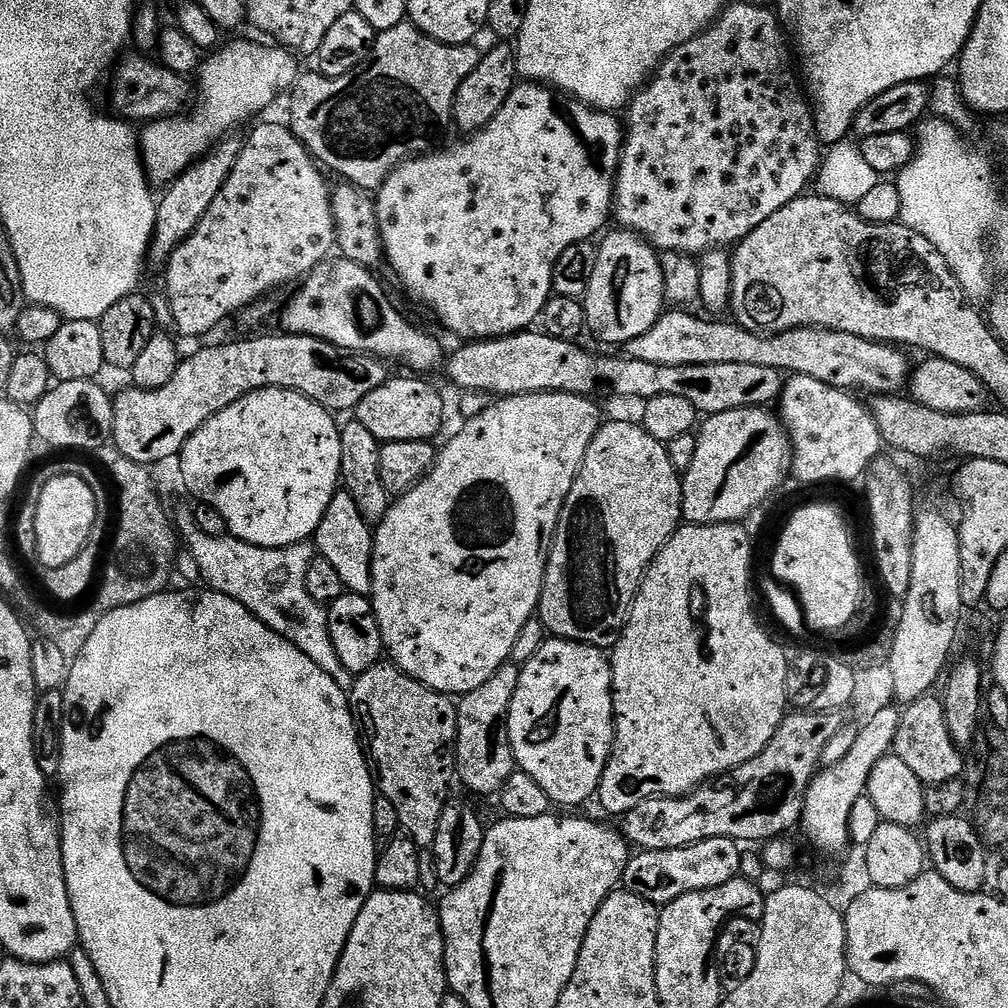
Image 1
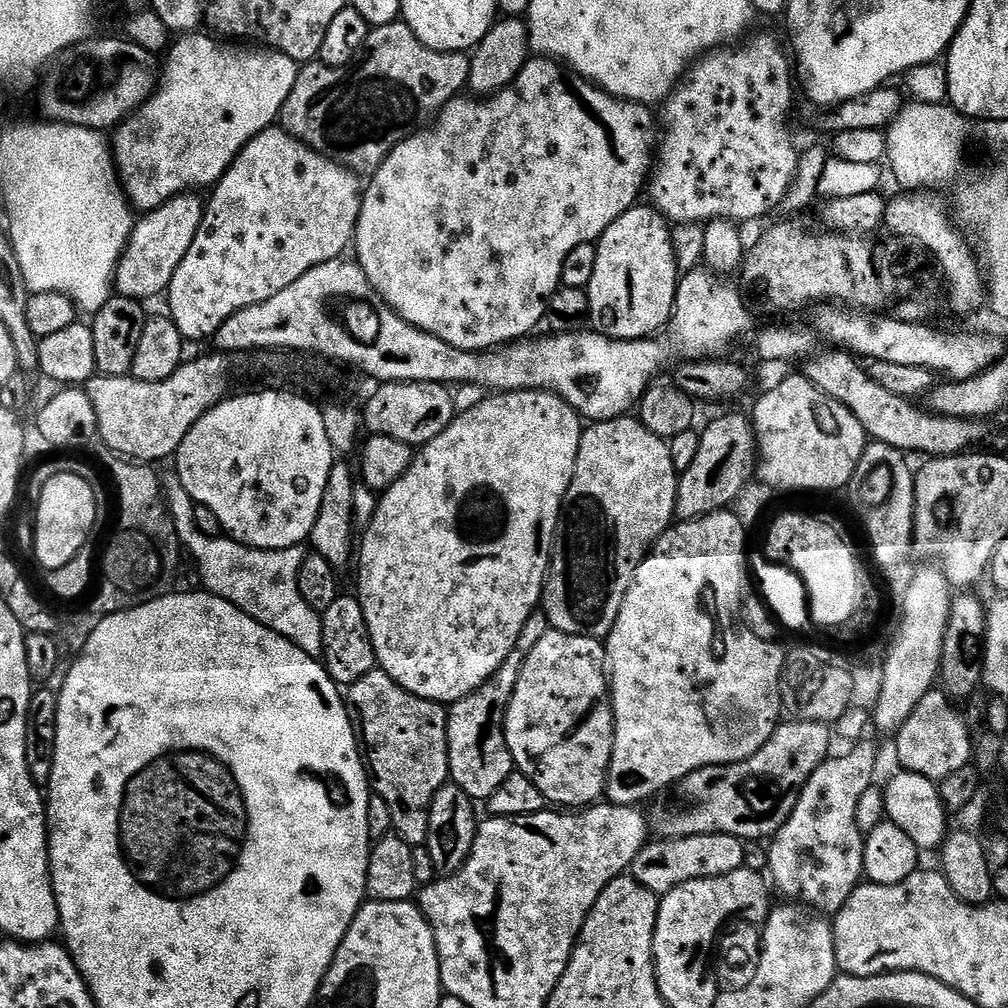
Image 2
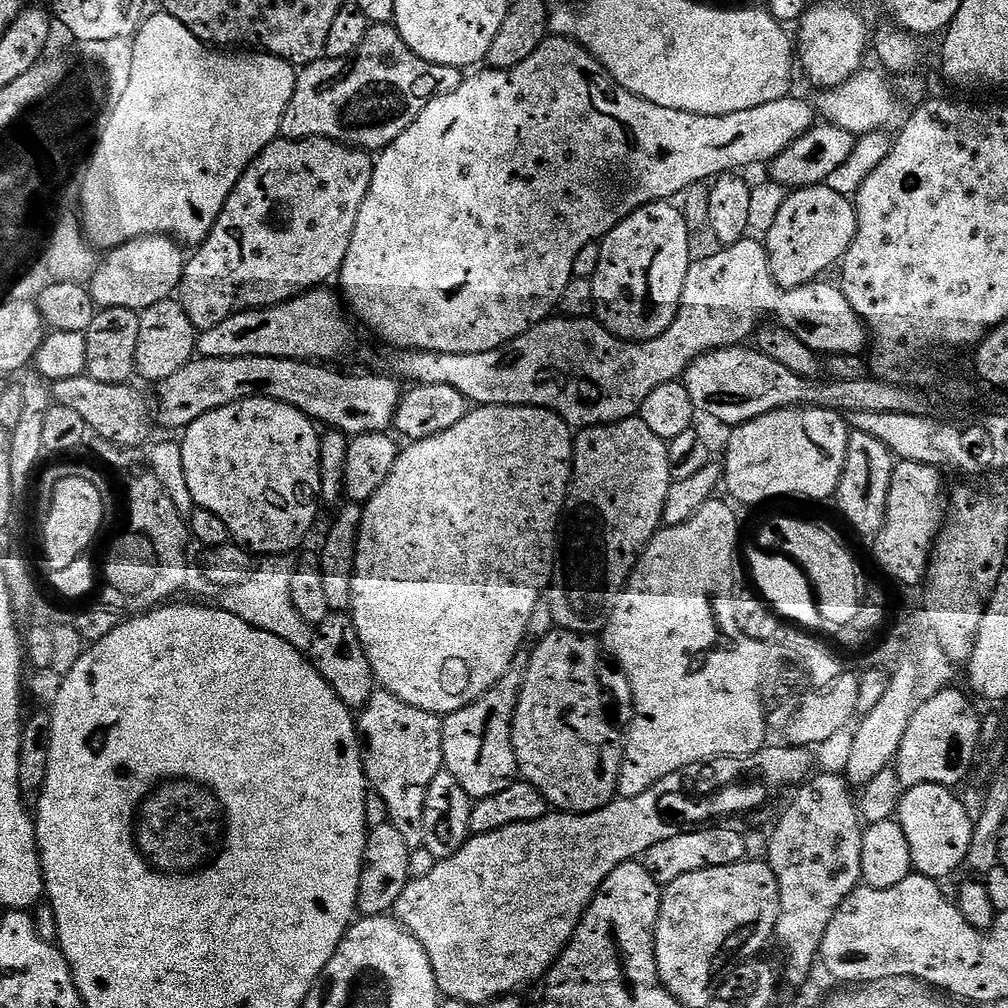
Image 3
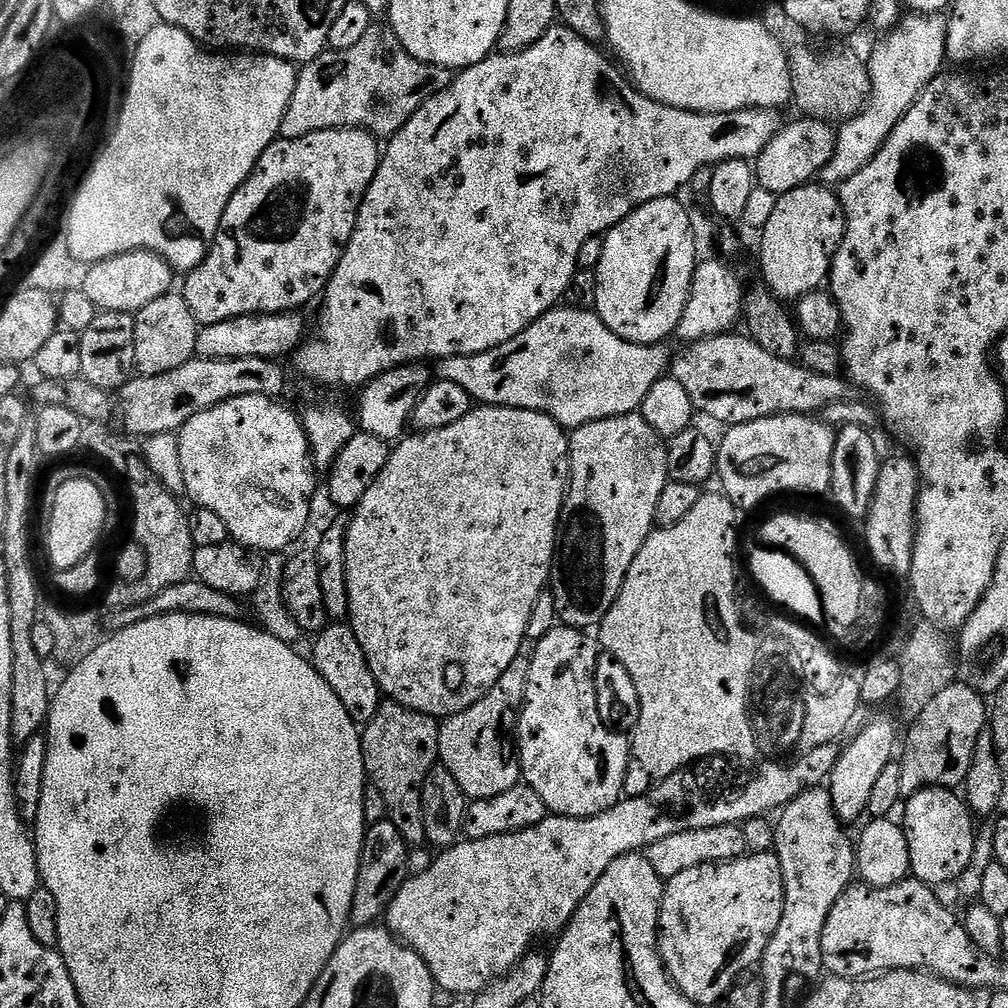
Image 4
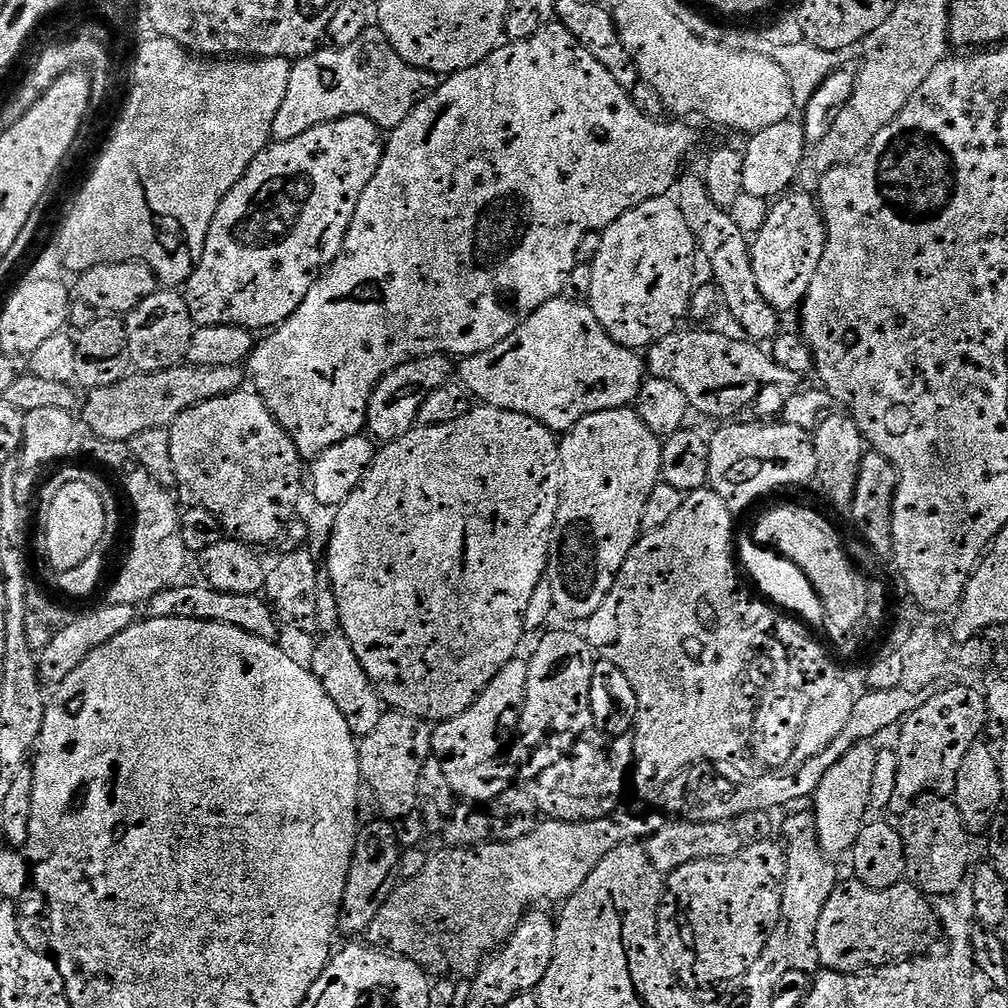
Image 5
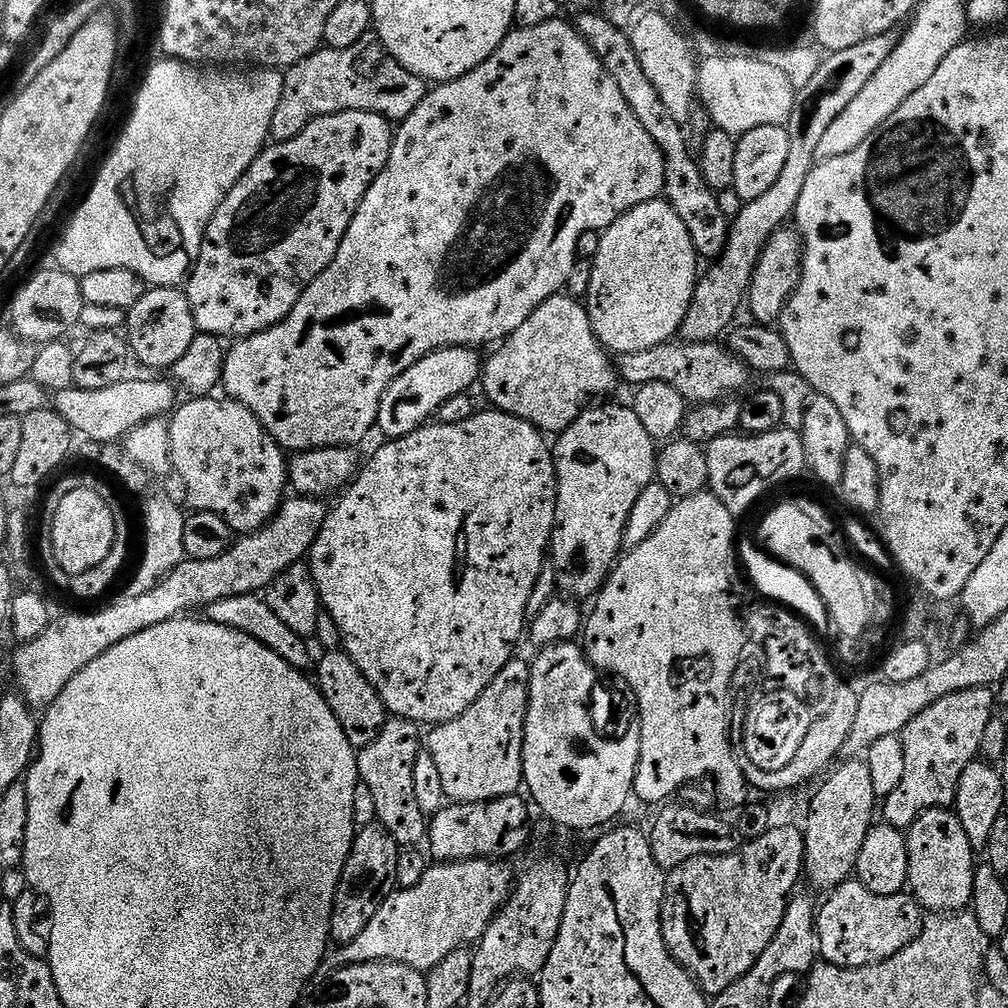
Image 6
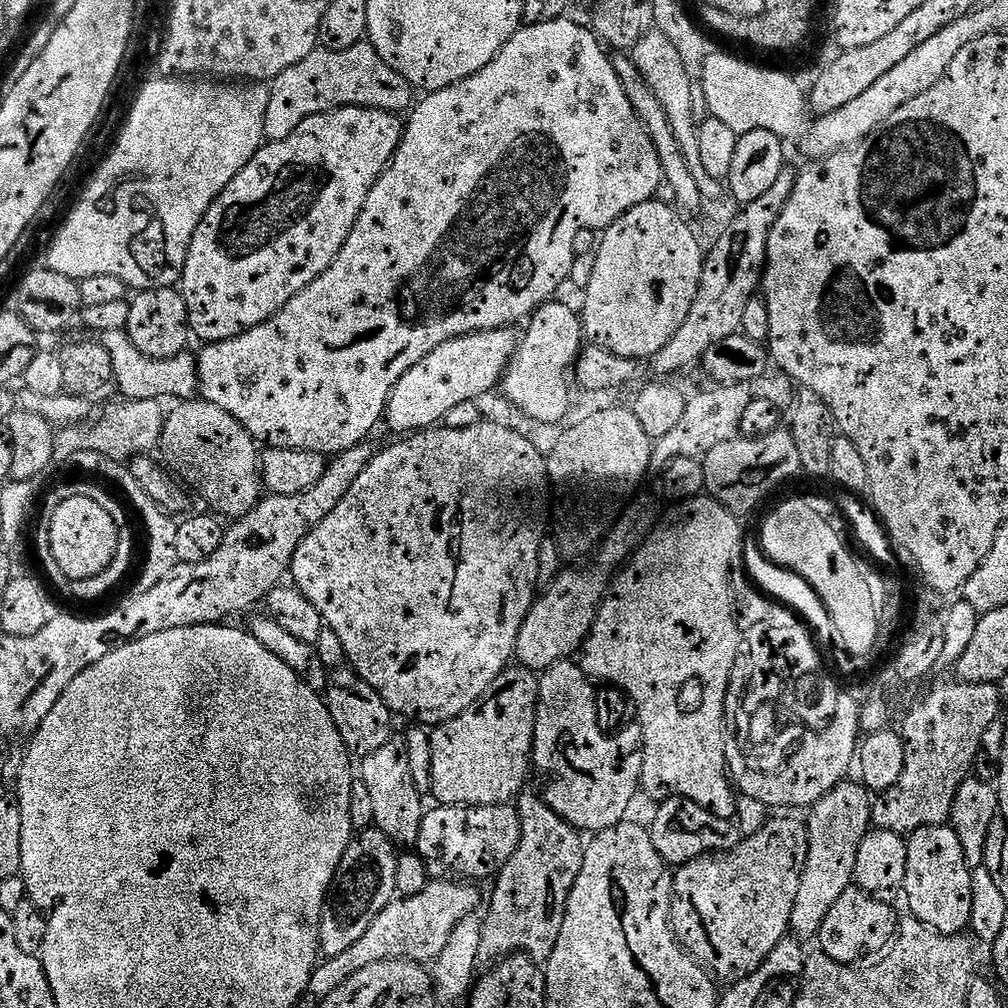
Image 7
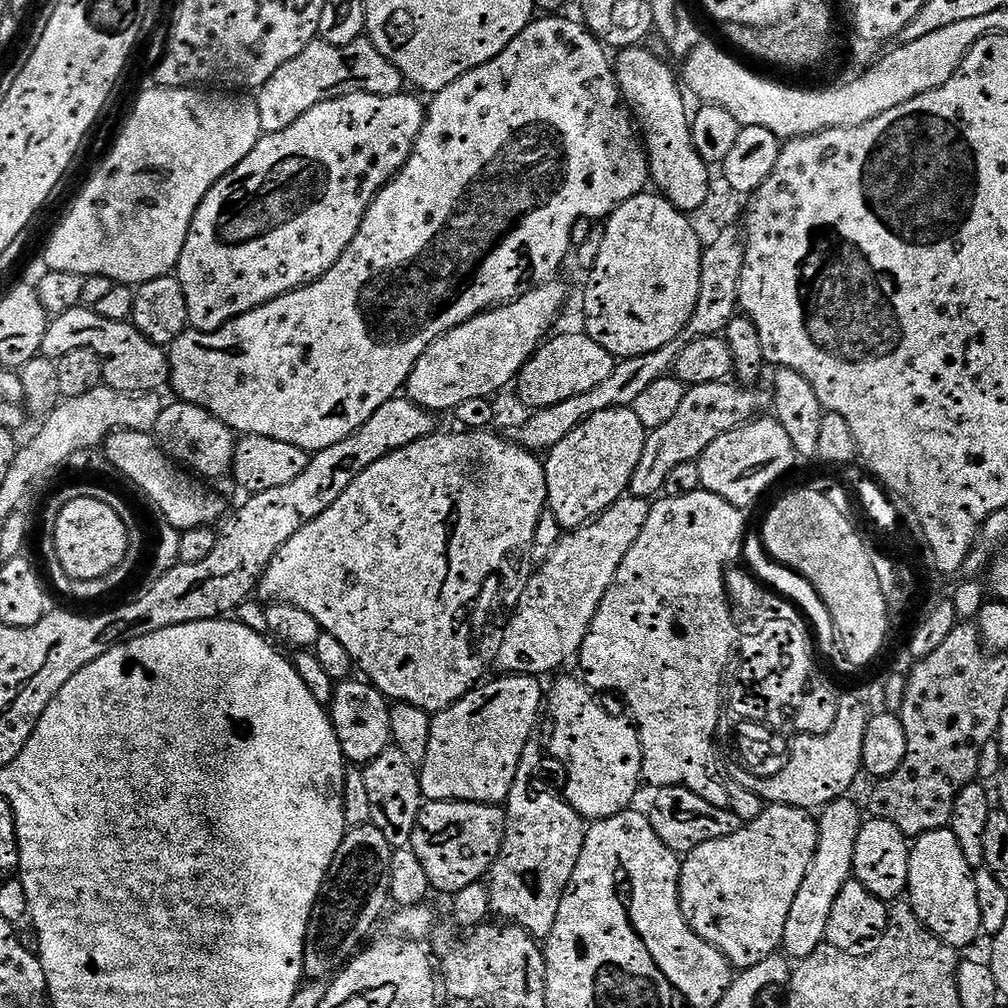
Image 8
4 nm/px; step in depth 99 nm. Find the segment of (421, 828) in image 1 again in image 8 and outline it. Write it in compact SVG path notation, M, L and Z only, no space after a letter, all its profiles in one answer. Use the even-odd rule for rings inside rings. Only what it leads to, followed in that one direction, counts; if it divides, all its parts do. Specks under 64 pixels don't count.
M394 746L388 747L378 758L374 758L369 764L363 765L364 772L364 796L368 799L368 812L370 823L378 830L382 830L382 835L386 837L386 842L395 849L407 849L412 842L414 826L418 822L418 814L422 797L420 794L420 778L417 769L402 755L402 750Z

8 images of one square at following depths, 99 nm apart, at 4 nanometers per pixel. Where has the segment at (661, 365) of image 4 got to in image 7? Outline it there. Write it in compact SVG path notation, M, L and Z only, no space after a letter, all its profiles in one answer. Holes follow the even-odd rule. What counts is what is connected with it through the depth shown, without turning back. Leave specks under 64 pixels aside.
M556 302L541 304L527 321L528 329L519 337L516 353L504 372L502 393L532 418L557 423L563 421L572 400L574 367L582 347L582 320L570 305L552 303Z

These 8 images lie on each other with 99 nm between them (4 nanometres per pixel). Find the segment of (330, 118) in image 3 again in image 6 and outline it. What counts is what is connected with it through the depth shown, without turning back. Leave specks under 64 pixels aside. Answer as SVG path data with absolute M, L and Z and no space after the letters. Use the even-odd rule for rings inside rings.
M368 38L349 48L321 47L302 62L298 62L294 67L287 69L283 73L283 78L284 89L280 94L280 101L268 126L268 135L276 142L293 140L311 120L316 120L319 116L329 116L330 114L349 112L350 110L373 112L383 116L389 122L399 122L407 118L424 101L424 97L430 91L425 80L410 74L402 65L392 59L380 47L379 43Z

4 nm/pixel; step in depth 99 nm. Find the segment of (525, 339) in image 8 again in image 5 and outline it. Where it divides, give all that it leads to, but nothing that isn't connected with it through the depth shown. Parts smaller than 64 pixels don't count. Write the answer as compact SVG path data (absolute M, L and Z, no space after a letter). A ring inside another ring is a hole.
M443 354L421 356L419 360L407 360L393 372L387 372L368 399L367 431L377 441L380 439L380 442L391 442L400 436L405 436L407 432L411 432L416 424L416 415L422 402L426 402L426 398L430 398L430 394L434 394L434 390L449 383L451 376L448 375L451 372L453 375L453 361Z

